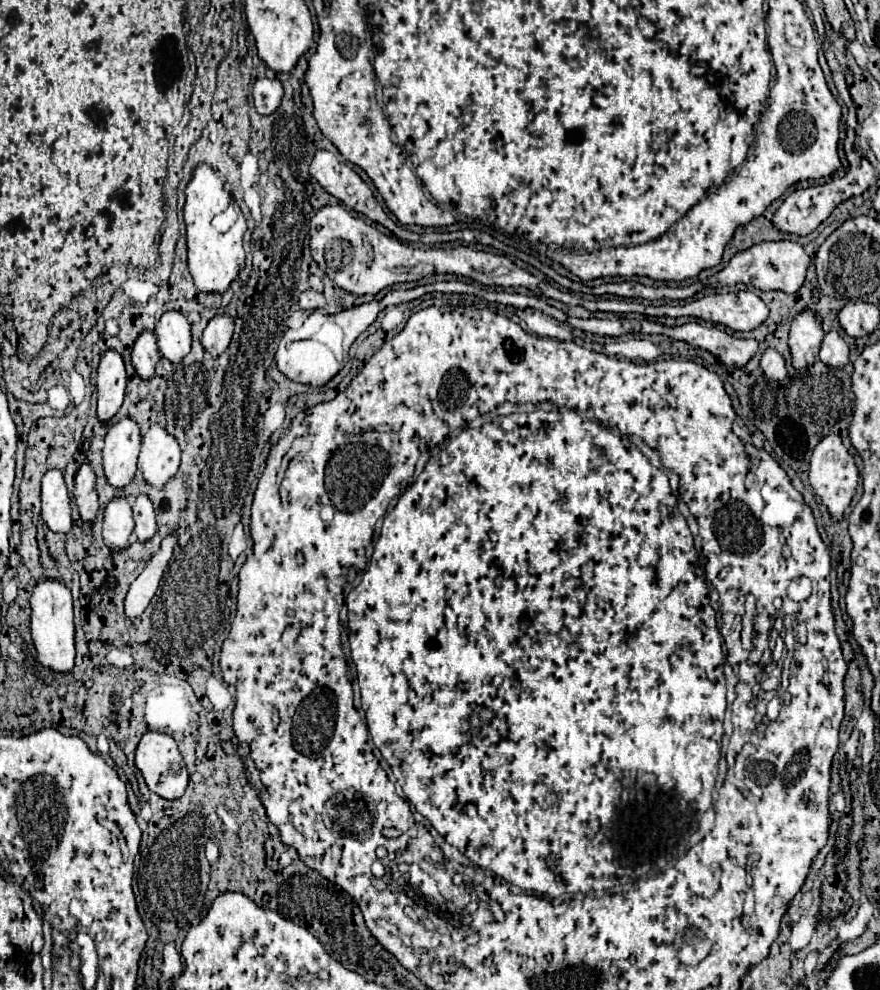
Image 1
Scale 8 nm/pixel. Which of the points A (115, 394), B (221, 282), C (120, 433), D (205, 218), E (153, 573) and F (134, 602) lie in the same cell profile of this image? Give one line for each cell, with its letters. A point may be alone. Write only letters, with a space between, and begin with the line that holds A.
A
B D
C
E F

